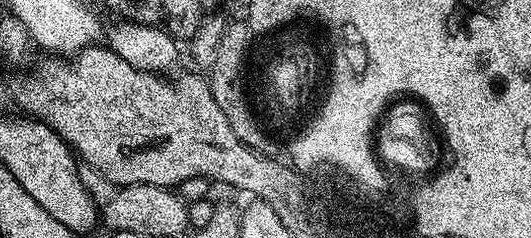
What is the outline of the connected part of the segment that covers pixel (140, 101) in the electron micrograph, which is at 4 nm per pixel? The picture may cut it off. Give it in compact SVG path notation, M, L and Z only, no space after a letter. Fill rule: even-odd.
M93 44L84 47L75 56L69 57L72 58L69 62L64 59L67 58L64 56L48 56L46 57L48 59L29 78L22 79L16 86L16 98L28 109L25 111L47 124L59 138L63 138L79 156L85 167L87 167L86 165L93 166L106 181L113 182L113 187L116 188L137 186L138 184L176 188L180 183L191 178L207 178L213 183L225 182L226 185L233 186L236 190L245 190L246 193L252 194L248 196L255 196L260 200L277 200L276 198L283 199L285 197L284 174L280 171L279 164L271 162L263 153L248 149L248 145L236 135L234 128L230 128L230 120L226 120L226 116L222 116L222 108L218 108L212 95L212 87L205 79L204 82L200 78L184 78L181 82L167 82L167 77L161 76L159 73L139 70L134 64L126 64L126 60L122 60L122 56L118 56L107 45L100 45Z

